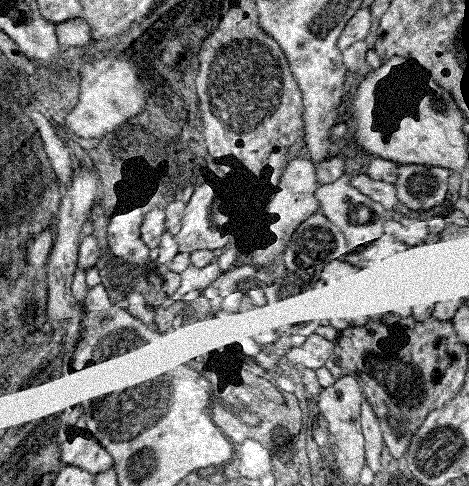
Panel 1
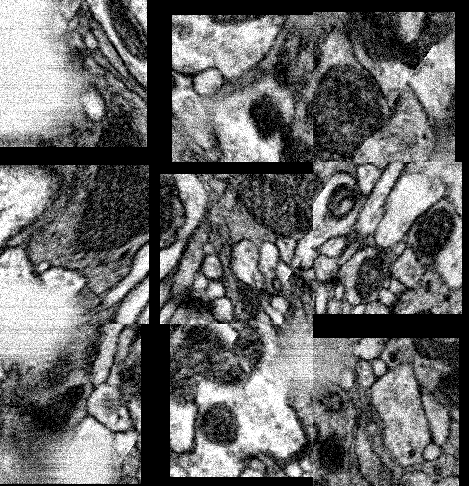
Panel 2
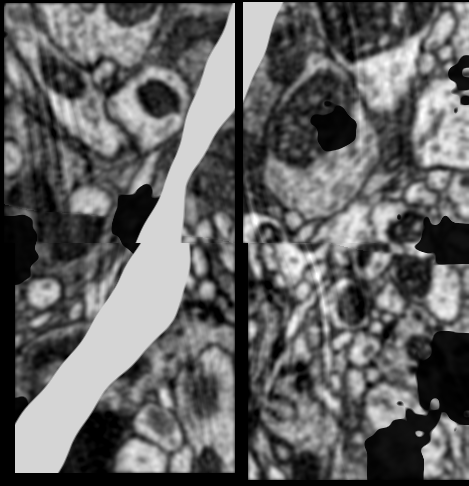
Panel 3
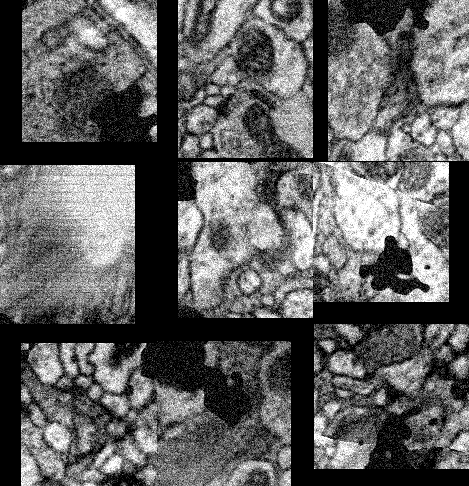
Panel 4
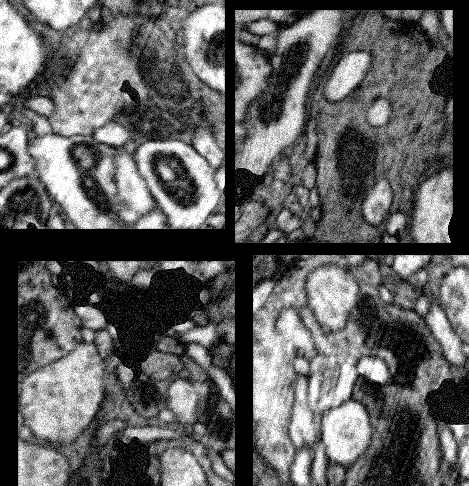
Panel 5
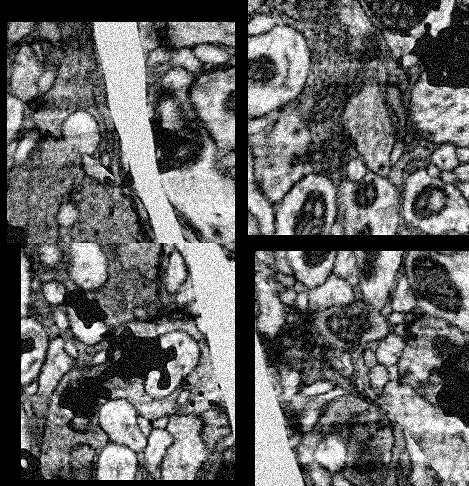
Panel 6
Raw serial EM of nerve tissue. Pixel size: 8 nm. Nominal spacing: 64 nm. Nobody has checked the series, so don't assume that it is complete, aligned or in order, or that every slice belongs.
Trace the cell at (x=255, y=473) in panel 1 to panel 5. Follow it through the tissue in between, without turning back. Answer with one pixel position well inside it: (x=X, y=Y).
(x=182, y=393)

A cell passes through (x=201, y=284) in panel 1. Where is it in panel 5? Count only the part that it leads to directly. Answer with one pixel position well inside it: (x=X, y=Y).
(x=212, y=267)

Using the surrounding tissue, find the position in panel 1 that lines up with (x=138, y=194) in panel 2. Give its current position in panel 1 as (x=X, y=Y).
(x=15, y=163)

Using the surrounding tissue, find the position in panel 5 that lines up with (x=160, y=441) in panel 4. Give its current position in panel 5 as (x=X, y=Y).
(x=258, y=140)

